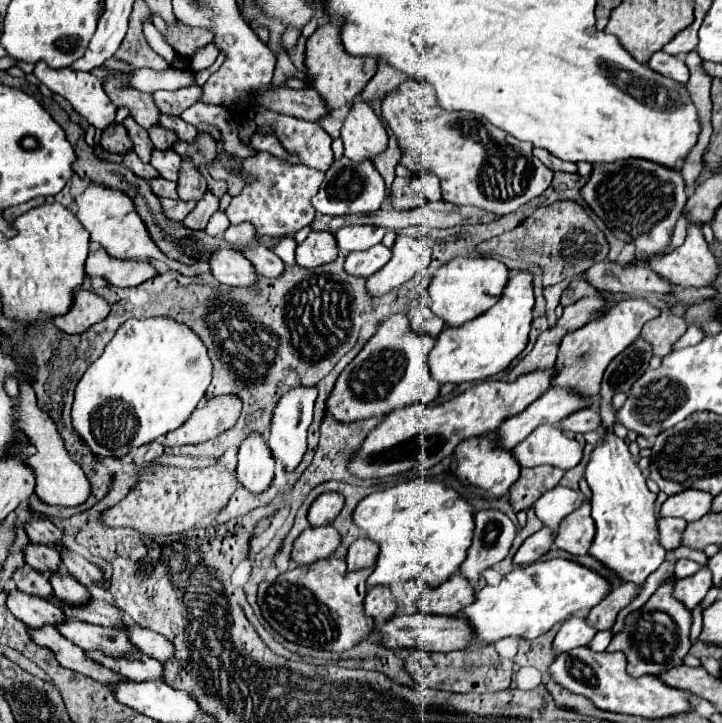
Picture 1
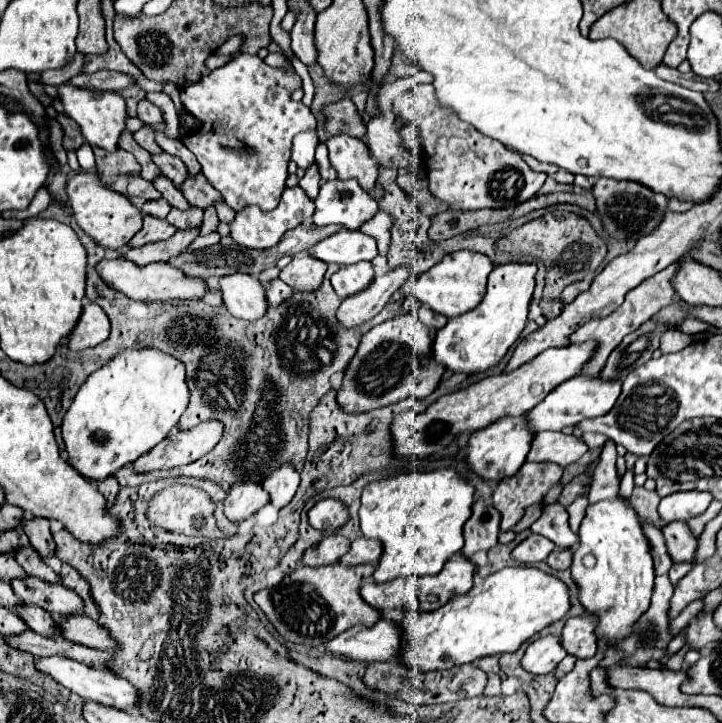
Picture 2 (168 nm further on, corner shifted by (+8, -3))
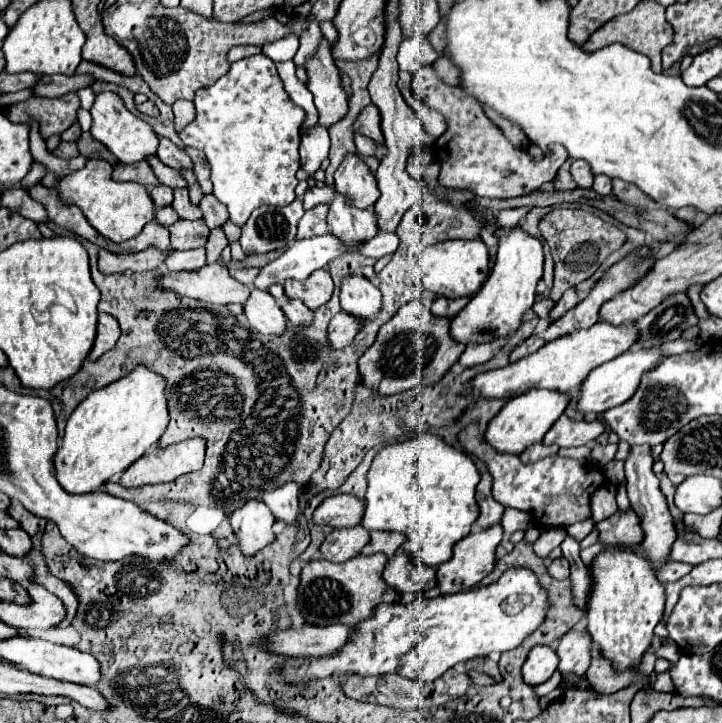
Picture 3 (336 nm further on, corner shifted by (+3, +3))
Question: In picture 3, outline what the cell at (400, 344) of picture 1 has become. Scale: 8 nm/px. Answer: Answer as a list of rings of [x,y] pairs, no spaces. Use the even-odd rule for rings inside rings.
[[[419,299],[401,307],[401,311],[379,329],[375,343],[361,355],[361,383],[379,395],[403,393],[421,381],[423,385],[439,383],[465,349],[449,337],[449,323],[451,321],[445,317],[435,317]]]

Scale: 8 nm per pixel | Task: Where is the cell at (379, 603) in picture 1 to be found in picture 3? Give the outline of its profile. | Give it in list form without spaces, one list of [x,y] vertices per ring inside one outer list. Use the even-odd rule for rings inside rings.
[[[403,547],[387,561],[383,581],[397,593],[423,593],[435,587],[435,569],[411,563]]]

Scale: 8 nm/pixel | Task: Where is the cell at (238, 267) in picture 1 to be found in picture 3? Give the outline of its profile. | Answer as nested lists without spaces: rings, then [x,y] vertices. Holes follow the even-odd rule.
[[[253,287],[249,299],[243,305],[243,313],[249,325],[259,333],[281,335],[281,331],[285,331],[285,315],[269,291]]]

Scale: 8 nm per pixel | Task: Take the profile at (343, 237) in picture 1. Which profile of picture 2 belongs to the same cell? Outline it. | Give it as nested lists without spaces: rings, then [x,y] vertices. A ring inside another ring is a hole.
[[[342,229],[324,241],[316,243],[312,249],[308,249],[312,257],[318,257],[324,263],[336,263],[336,265],[354,265],[360,261],[372,261],[378,255],[376,241],[362,231],[348,231]]]

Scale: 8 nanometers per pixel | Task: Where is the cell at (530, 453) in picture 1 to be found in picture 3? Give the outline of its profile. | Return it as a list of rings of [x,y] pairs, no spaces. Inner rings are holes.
[[[561,415],[555,425],[547,431],[543,443],[545,445],[553,445],[557,443],[559,447],[581,447],[581,445],[589,445],[591,441],[595,441],[601,433],[605,431],[601,421],[571,421],[565,415]]]

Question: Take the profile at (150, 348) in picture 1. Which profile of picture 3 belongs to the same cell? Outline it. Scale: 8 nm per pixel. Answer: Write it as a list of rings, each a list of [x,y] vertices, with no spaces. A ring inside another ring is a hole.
[[[139,365],[127,375],[123,375],[121,379],[91,391],[87,399],[83,399],[79,407],[75,407],[73,415],[69,417],[63,435],[63,445],[55,455],[55,471],[61,487],[65,487],[65,491],[69,493],[97,491],[101,483],[109,481],[117,473],[125,471],[139,457],[143,457],[145,451],[161,439],[163,431],[169,425],[169,407],[167,407],[165,389],[167,389],[167,379],[161,373],[155,373],[149,367]]]

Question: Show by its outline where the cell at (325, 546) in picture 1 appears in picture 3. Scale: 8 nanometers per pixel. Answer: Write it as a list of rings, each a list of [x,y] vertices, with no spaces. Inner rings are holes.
[[[359,527],[353,529],[335,529],[323,541],[319,553],[327,561],[347,561],[369,543],[369,531]]]

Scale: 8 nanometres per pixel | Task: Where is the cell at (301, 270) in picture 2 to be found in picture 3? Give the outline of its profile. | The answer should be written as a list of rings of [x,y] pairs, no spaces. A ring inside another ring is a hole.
[[[317,269],[309,279],[297,281],[297,279],[285,279],[285,295],[303,299],[303,303],[309,309],[317,309],[325,305],[331,299],[333,293],[333,281],[327,269]]]

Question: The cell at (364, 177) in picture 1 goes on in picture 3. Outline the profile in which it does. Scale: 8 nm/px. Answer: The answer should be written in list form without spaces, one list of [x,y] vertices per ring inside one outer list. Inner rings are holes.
[[[337,193],[335,199],[329,203],[327,223],[331,233],[337,233],[347,247],[355,247],[379,233],[377,215],[373,213],[373,207],[359,209],[349,203],[349,199],[341,193]]]

